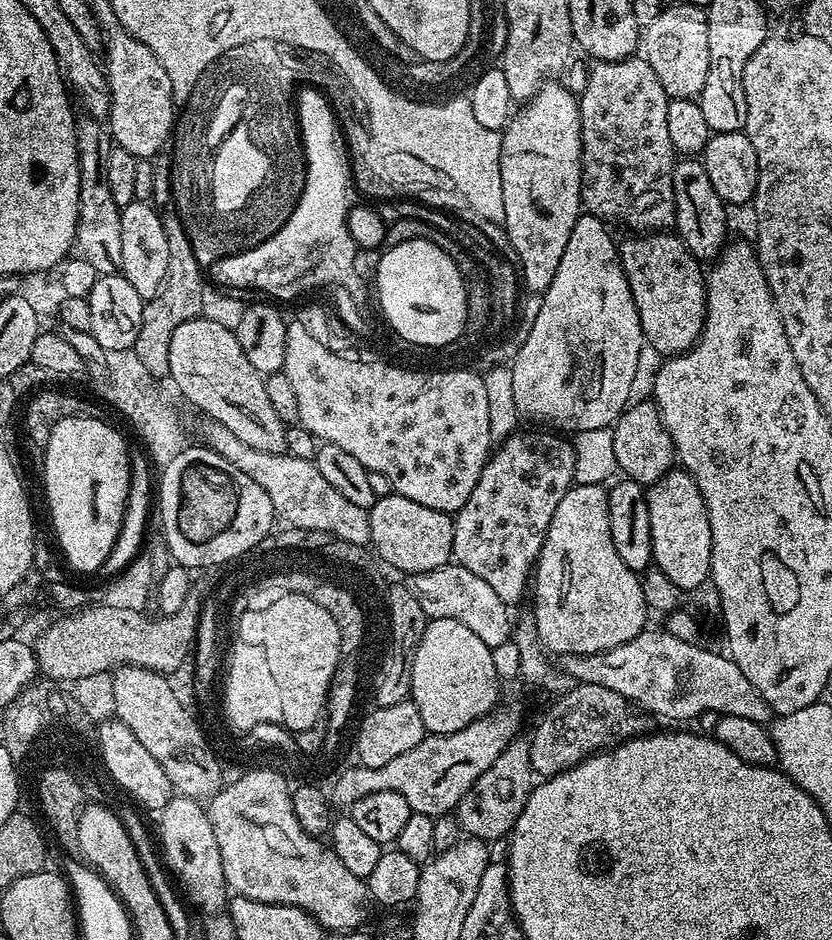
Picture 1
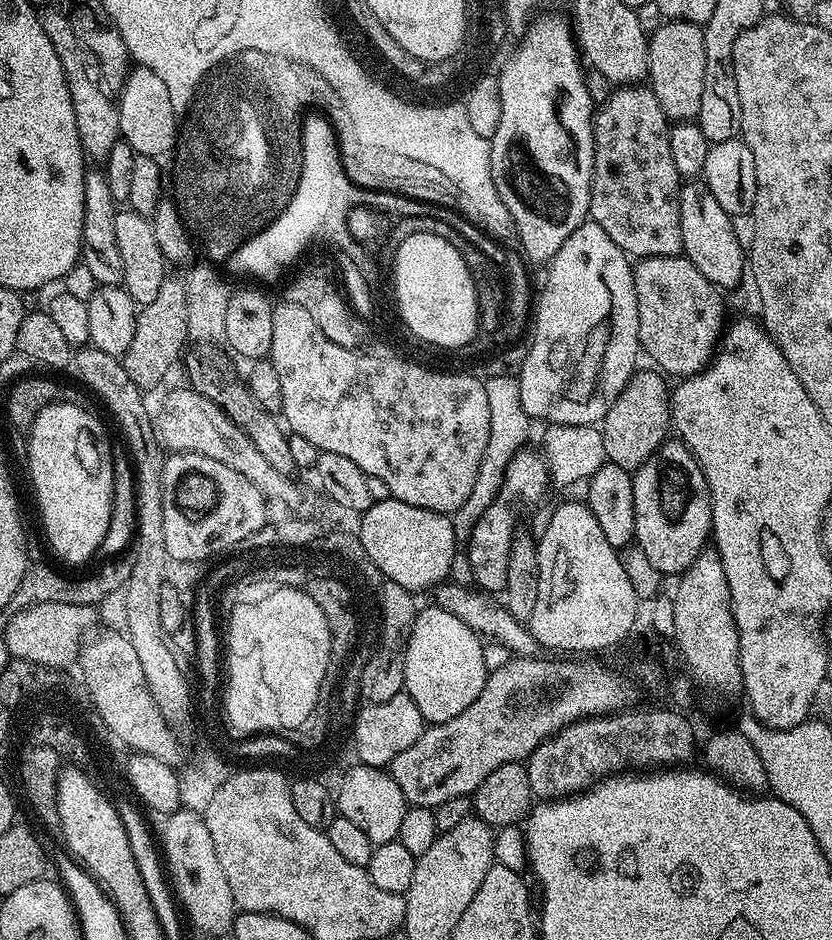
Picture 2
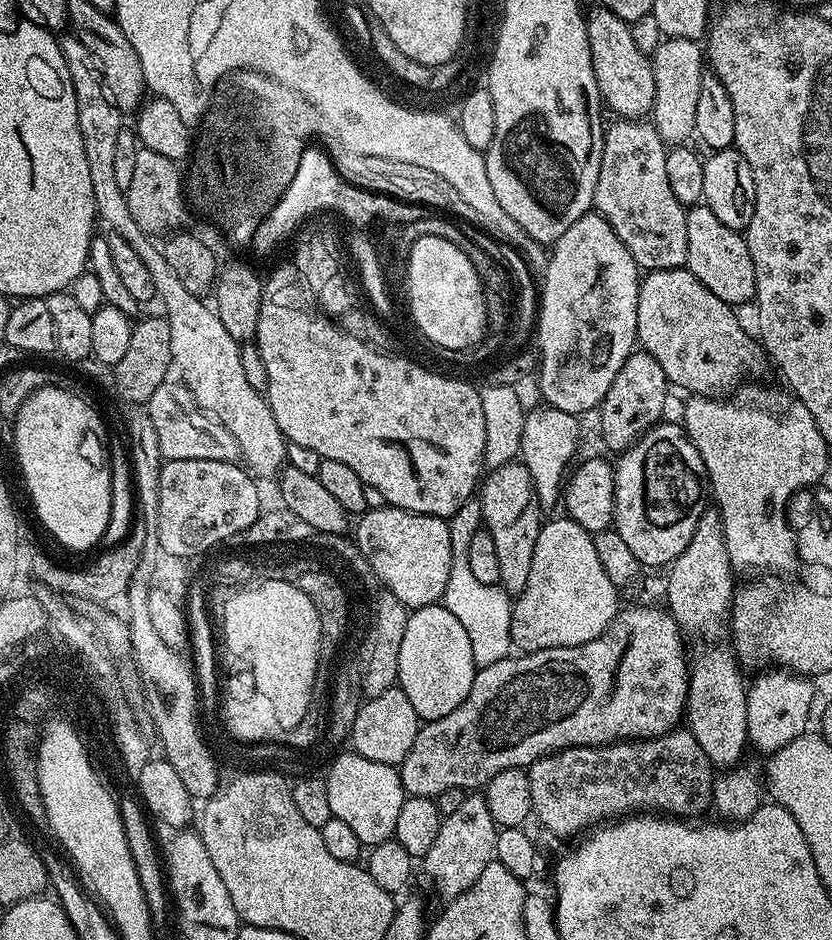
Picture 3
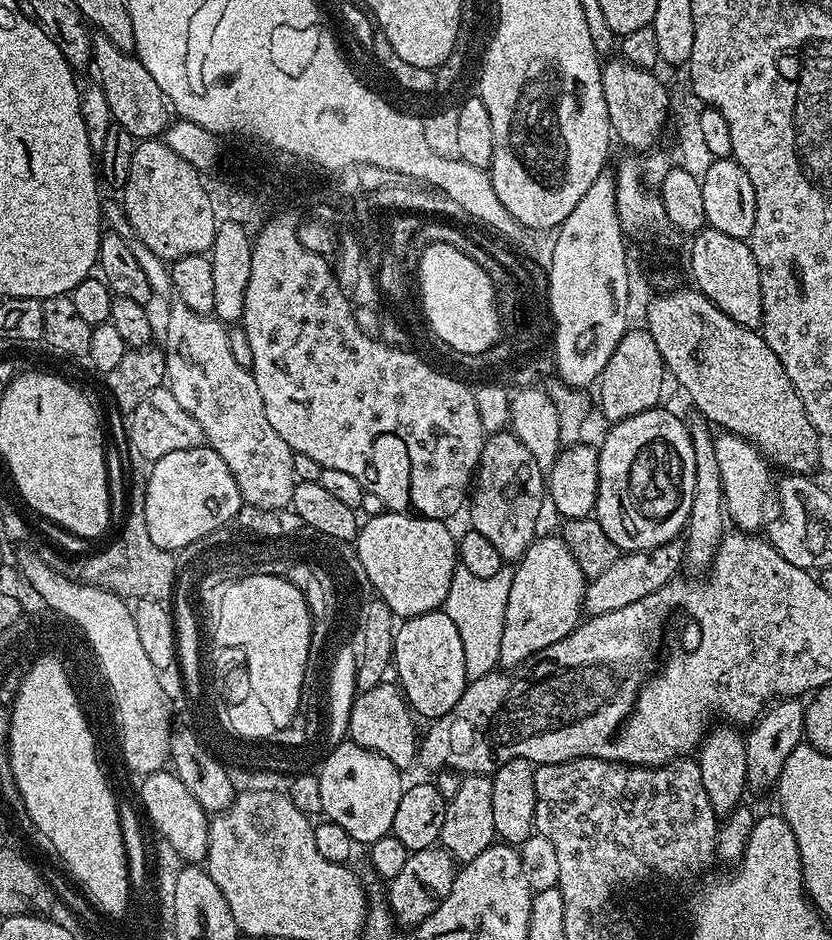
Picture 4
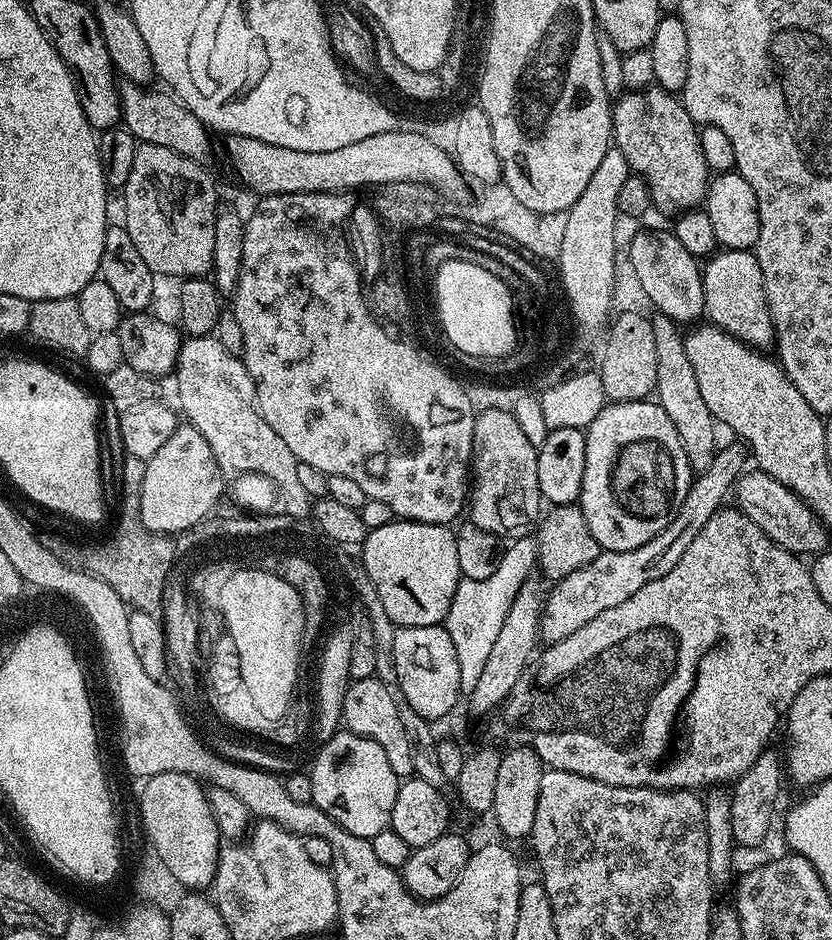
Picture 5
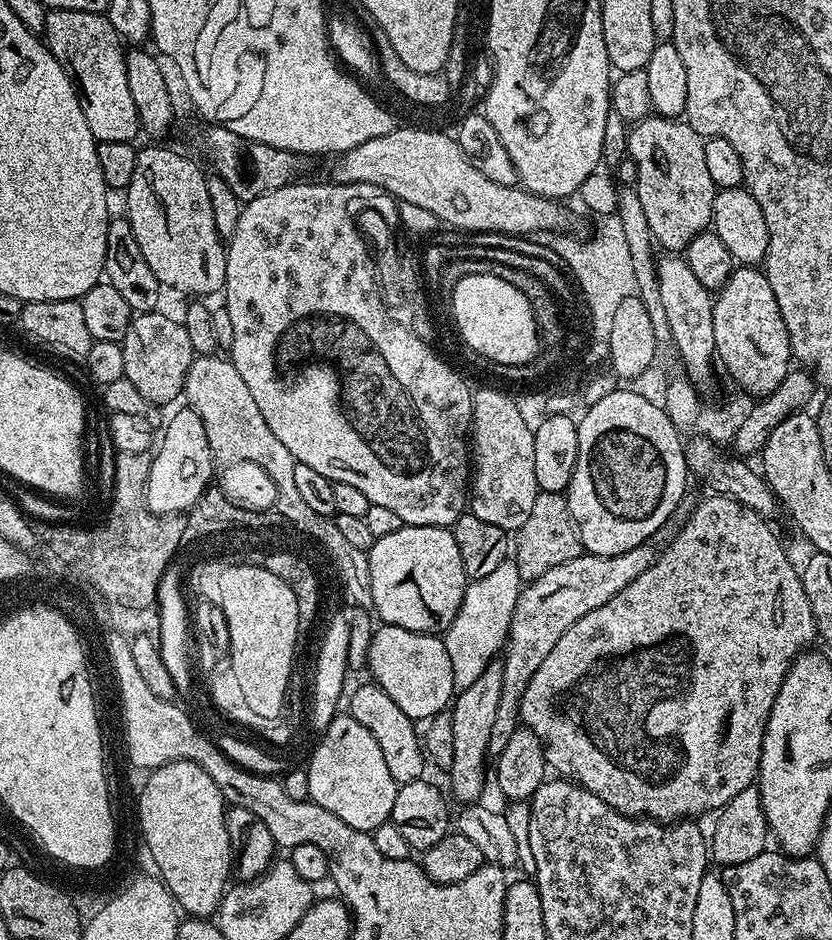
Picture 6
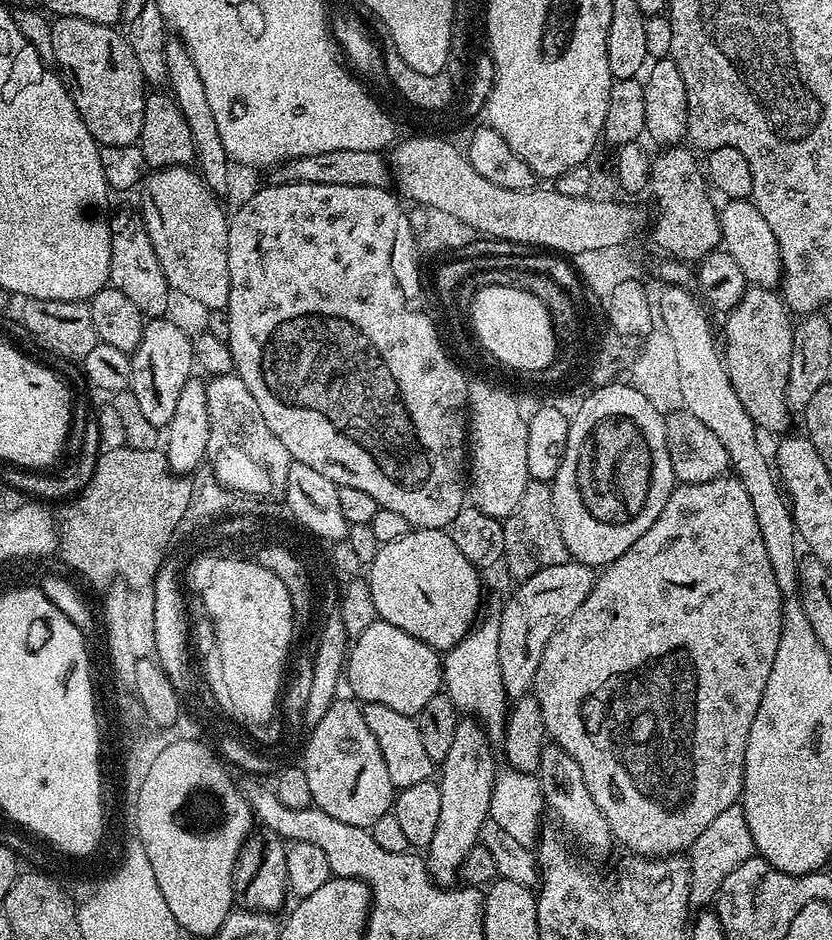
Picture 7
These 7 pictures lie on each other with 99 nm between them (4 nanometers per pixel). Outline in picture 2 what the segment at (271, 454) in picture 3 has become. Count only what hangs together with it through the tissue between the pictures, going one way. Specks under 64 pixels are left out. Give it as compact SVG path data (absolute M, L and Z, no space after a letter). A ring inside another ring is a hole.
M49 6L45 12L39 13L39 17L42 30L46 30L46 38L50 38L50 42L58 54L58 62L62 62L62 70L70 90L70 102L74 102L74 118L78 122L78 134L84 151L91 159L93 156L100 162L107 161L108 157L112 155L114 146L122 139L119 103L113 97L112 100L108 97L111 95L109 89L104 87L104 79L100 73L98 62L94 58L94 54L90 54L90 50L86 50L82 38L78 38L78 34L74 34L74 26L70 26L67 14L55 6Z

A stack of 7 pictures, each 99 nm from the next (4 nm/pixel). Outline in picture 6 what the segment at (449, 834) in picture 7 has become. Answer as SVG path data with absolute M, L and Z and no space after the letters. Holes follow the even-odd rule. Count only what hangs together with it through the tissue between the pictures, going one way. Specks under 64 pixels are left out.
M503 663L488 664L477 681L455 693L450 705L454 722L454 762L451 768L447 769L446 776L452 783L451 795L456 795L461 805L479 801L479 796L484 792L484 763L489 763L490 760L490 729L494 726L494 718L498 718L498 698L502 698L503 670Z

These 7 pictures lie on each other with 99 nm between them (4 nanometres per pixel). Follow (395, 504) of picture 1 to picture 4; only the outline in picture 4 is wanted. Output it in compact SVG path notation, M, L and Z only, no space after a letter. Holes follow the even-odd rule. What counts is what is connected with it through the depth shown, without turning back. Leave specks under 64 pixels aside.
M385 510L381 516L367 517L360 525L354 547L362 567L369 576L375 595L390 606L393 617L407 618L435 612L441 607L450 590L454 570L458 566L458 540L442 520L425 520L423 516Z

